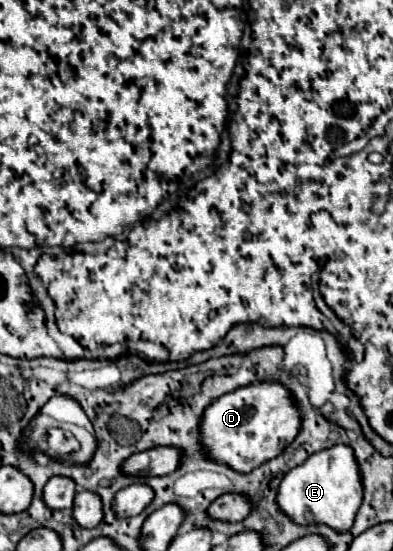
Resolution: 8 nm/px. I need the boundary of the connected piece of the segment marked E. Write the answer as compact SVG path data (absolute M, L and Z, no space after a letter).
M345 444L315 452L301 466L287 472L275 498L279 510L295 520L295 524L327 524L335 532L347 532L351 528L361 500L363 484L359 476L359 464L355 462L353 450Z

